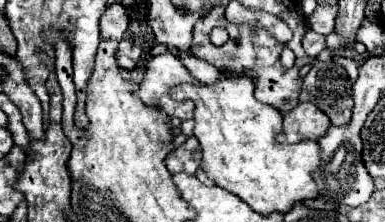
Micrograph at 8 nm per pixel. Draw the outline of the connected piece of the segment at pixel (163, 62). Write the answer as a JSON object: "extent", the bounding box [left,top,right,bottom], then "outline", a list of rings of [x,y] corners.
{"extent":[137,52,199,120],"outline":[[[165,52],[159,56],[153,56],[147,62],[145,76],[139,82],[137,96],[145,106],[153,106],[159,110],[165,110],[167,116],[175,116],[179,120],[189,120],[193,112],[193,102],[173,102],[169,96],[169,88],[189,82],[199,84],[199,80],[193,80],[189,70],[181,64],[181,60],[173,52]]]}

